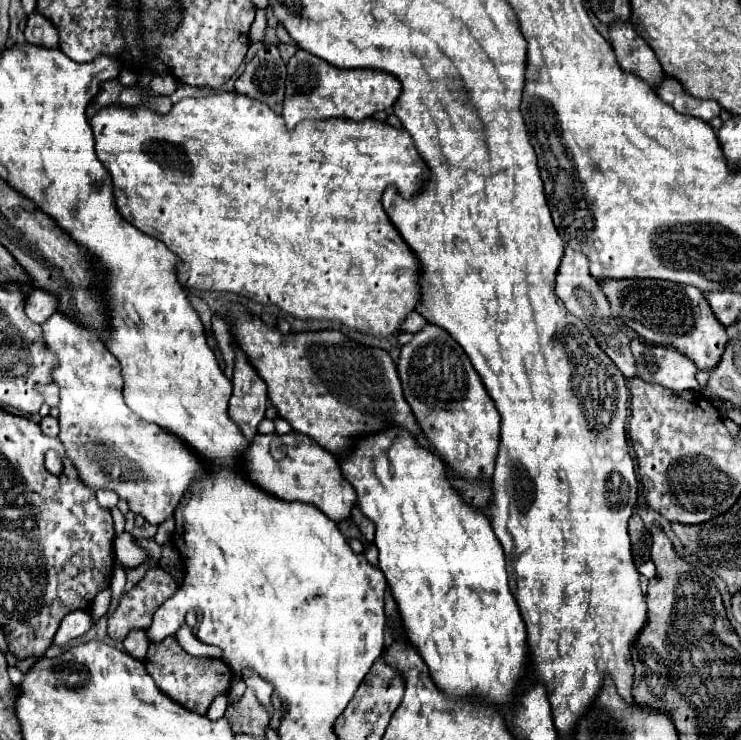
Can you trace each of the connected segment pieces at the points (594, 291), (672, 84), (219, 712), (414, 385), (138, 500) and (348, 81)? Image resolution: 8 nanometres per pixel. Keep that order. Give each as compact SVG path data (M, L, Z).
M566 245L566 253L562 257L562 265L558 269L556 275L556 295L564 301L566 309L576 315L578 319L582 319L582 323L592 331L592 335L596 337L596 343L606 351L606 355L614 361L614 365L626 375L632 377L632 353L630 353L630 337L624 335L618 325L616 319L610 313L610 305L606 301L606 297L602 295L596 279L590 275L588 271L588 257L584 257L584 253L576 253L574 249L568 249Z
M670 75L664 77L664 81L660 81L660 85L656 85L654 89L656 89L656 93L662 101L666 101L678 113L684 113L684 115L694 115L694 117L700 117L704 121L710 121L712 117L718 117L720 111L722 111L716 101L706 101L706 99L692 97L684 89L684 85Z
M224 693L224 695L218 695L218 697L212 701L212 705L210 705L208 713L206 713L208 719L212 719L212 721L220 719L220 717L224 715L226 707L228 707L228 695L226 695L226 693Z
M426 325L422 331L414 335L414 339L402 347L400 351L400 363L398 363L398 375L402 381L404 397L416 417L416 423L420 425L424 437L434 445L434 449L442 455L442 459L450 465L452 473L456 477L476 483L490 483L494 465L496 465L496 453L500 447L500 415L494 407L494 401L490 399L488 391L484 389L476 369L472 367L470 359L462 351L462 347L438 325Z
M56 311L50 319L42 323L46 349L56 357L56 367L52 369L52 379L60 389L60 405L58 405L58 423L62 429L62 443L66 455L74 461L80 479L92 489L112 489L118 493L122 501L130 505L132 513L142 515L150 523L162 523L172 517L176 505L184 499L190 485L196 481L204 481L208 477L208 463L194 451L188 449L176 435L160 429L154 423L142 421L136 417L122 399L122 379L120 365L116 357L106 349L102 339L92 327L80 325L76 319Z
M298 51L288 61L288 81L286 81L286 97L282 117L288 129L294 129L300 121L316 121L330 117L346 117L346 119L366 119L376 111L384 111L392 107L402 91L402 85L392 83L392 75L371 69L338 69L326 63L312 53Z

